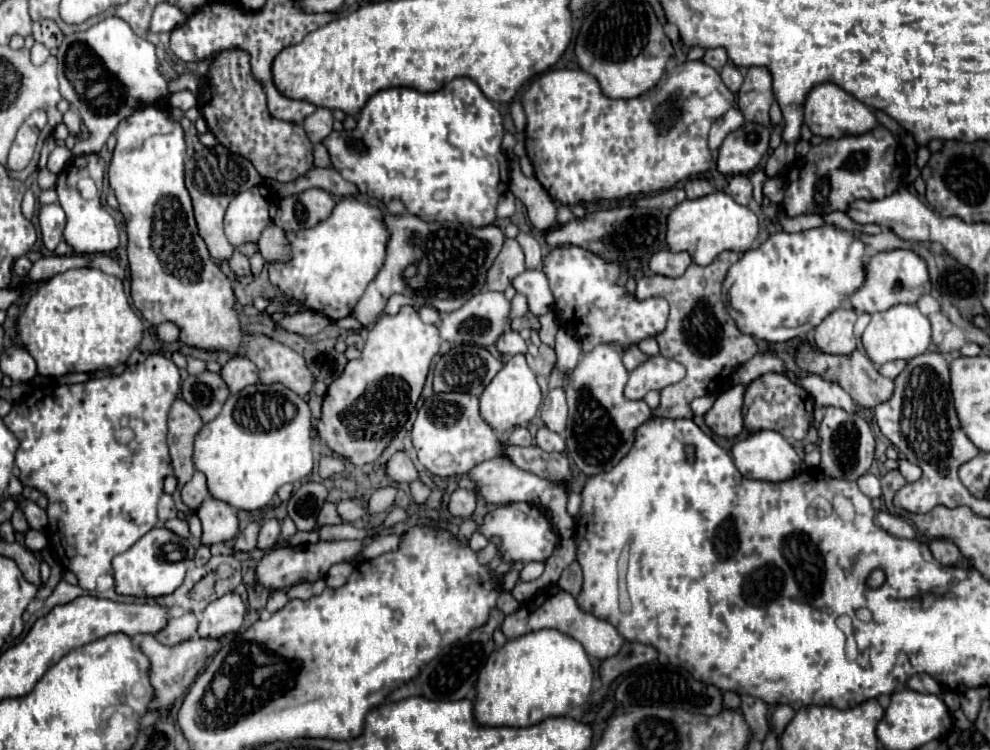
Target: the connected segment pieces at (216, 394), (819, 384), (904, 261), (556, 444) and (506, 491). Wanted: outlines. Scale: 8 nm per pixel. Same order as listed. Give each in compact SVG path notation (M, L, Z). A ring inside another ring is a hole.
M204 371L202 375L190 375L182 381L182 399L190 403L204 423L212 421L226 403L230 391L220 373Z
M818 375L800 377L798 383L812 395L816 407L840 407L840 409L844 409L848 413L856 411L856 405L852 401L852 397L836 383L824 381Z
M892 249L892 251L882 251L874 257L868 259L866 263L868 275L864 281L864 287L852 295L852 305L858 313L878 313L886 311L892 305L898 303L908 303L914 305L922 295L930 293L930 275L928 275L928 265L926 261L916 255L910 249Z
M546 427L538 429L538 433L536 433L536 445L540 449L544 449L544 451L558 451L558 453L562 453L566 449L564 447L564 437L558 435L558 433L554 433L554 431L550 431L550 429L546 429Z
M494 457L490 461L484 461L484 463L480 463L480 467L474 467L468 475L478 485L478 491L486 503L510 503L510 501L532 503L548 515L548 519L554 523L554 529L558 535L568 535L568 537L572 535L574 523L564 523L564 521L574 521L566 513L566 501L568 501L570 489L564 483L556 483L546 477L538 477L530 471L522 471L508 457Z

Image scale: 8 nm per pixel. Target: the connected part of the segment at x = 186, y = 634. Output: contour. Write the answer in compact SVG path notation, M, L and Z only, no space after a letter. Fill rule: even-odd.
M184 613L182 617L170 617L166 627L156 633L156 639L164 645L176 645L182 643L184 639L196 637L198 629L198 617L194 613Z

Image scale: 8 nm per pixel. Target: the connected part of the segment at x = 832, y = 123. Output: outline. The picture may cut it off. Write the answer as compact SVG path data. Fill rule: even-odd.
M820 83L810 89L810 93L806 95L806 101L804 101L804 123L810 127L810 131L814 135L834 137L834 139L854 135L854 133L858 135L858 133L870 131L872 127L878 125L876 117L864 103L860 103L856 97L848 95L844 89L840 89L834 83Z

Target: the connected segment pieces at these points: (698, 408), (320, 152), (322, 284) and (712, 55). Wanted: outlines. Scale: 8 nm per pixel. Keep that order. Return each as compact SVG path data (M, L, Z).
M704 395L704 397L700 397L700 399L694 399L694 401L690 403L690 407L692 407L694 415L704 415L704 413L712 407L712 403L714 403L714 397L712 397L712 395Z
M316 143L312 151L314 151L314 165L316 165L316 167L328 167L328 165L330 165L328 151L324 151L324 145L322 145L322 143Z
M346 197L336 203L328 219L310 229L290 231L288 241L292 257L286 263L268 263L270 283L286 297L302 303L306 309L338 321L352 313L366 285L380 271L386 255L388 231L378 207L362 203L356 197Z
M724 47L708 49L702 61L704 61L704 63L708 63L710 67L714 67L716 71L720 71L720 69L722 69L722 67L728 63L728 53L726 53L726 49L724 49Z

